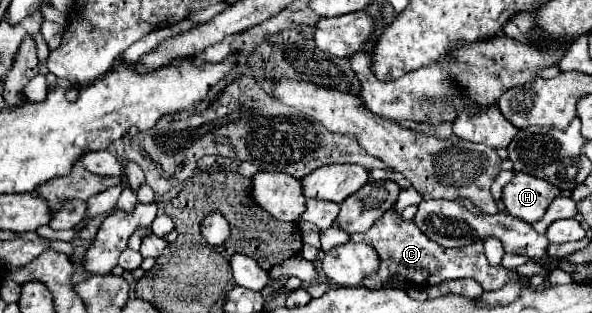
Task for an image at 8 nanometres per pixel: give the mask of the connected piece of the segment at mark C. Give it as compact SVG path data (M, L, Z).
M388 210L380 220L376 220L370 230L362 234L352 234L352 240L366 242L372 248L376 248L381 260L379 270L370 276L372 278L364 280L365 286L370 289L386 287L384 285L392 279L390 277L406 278L406 282L412 286L430 286L438 280L444 282L444 280L458 280L458 278L474 278L488 292L488 290L502 288L508 280L512 280L512 276L518 276L516 272L506 270L502 266L492 268L484 256L482 242L472 242L472 246L464 246L464 248L442 248L438 242L426 238L416 228L416 224L412 224L412 220L402 220L402 216L394 214L392 210Z

